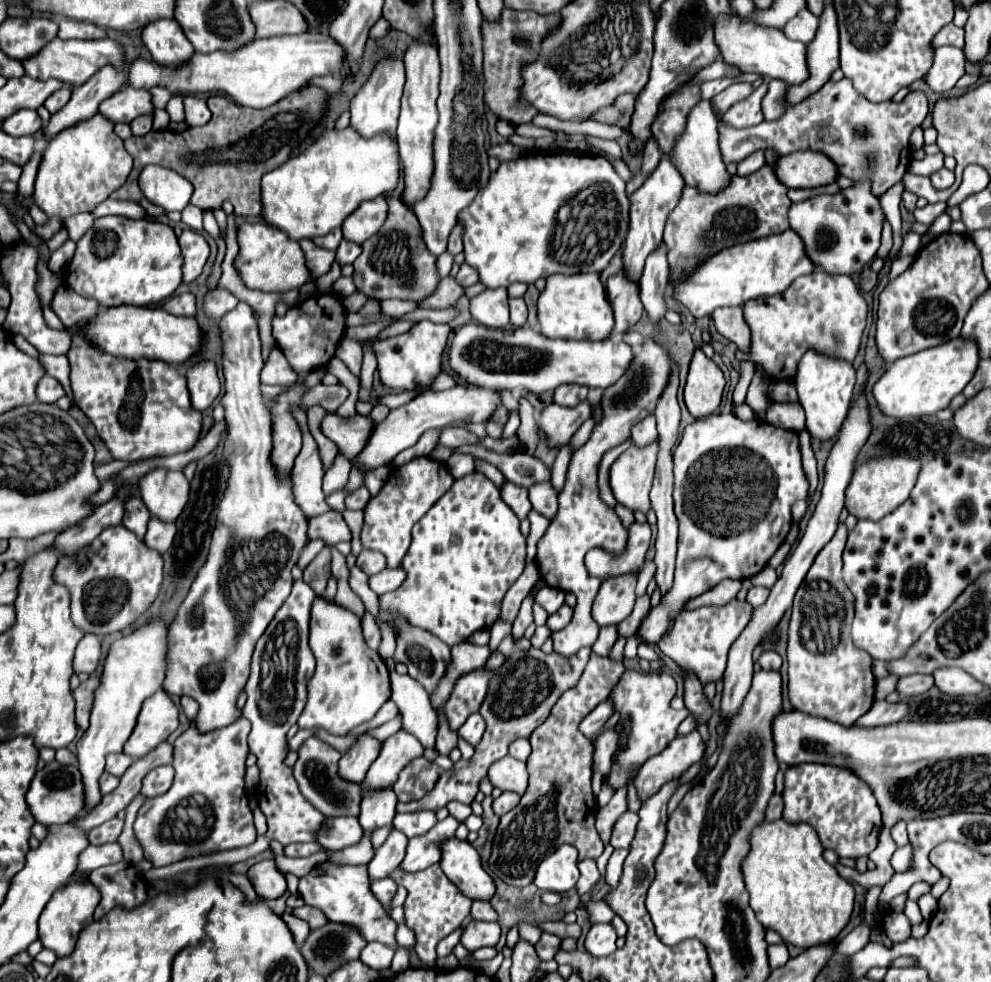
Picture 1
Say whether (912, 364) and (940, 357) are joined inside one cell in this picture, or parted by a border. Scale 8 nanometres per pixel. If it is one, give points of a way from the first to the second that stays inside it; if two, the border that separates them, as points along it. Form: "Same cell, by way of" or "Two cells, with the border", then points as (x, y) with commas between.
Same cell, by way of (927, 361)

